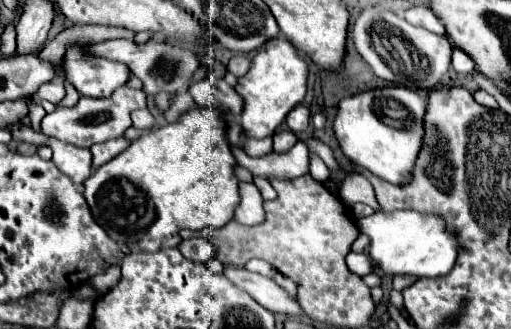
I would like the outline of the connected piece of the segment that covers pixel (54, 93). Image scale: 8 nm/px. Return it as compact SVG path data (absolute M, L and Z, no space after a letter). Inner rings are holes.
M61 80L41 84L39 90L37 90L37 96L39 96L41 100L49 100L49 102L53 102L53 104L59 104L59 102L65 98L65 86L63 86Z

